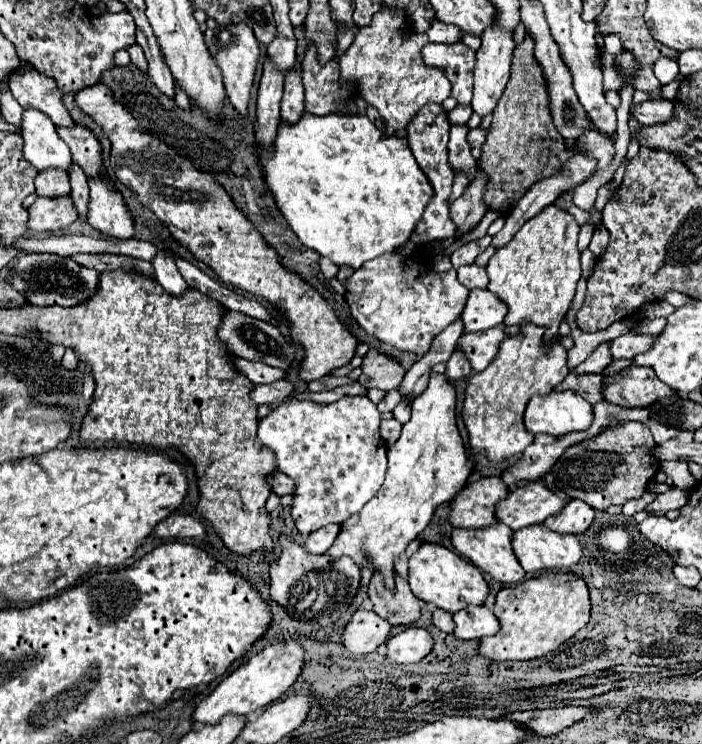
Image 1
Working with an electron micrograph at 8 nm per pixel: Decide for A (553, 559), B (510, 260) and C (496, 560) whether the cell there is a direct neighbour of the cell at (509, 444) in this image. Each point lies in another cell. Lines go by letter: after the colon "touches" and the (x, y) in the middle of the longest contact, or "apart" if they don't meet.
A: apart
B: touches (539, 326)
C: apart

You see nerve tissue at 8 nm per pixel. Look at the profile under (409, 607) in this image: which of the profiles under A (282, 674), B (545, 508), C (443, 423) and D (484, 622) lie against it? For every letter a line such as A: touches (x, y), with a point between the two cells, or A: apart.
A: apart
B: apart
C: touches (384, 583)
D: apart

